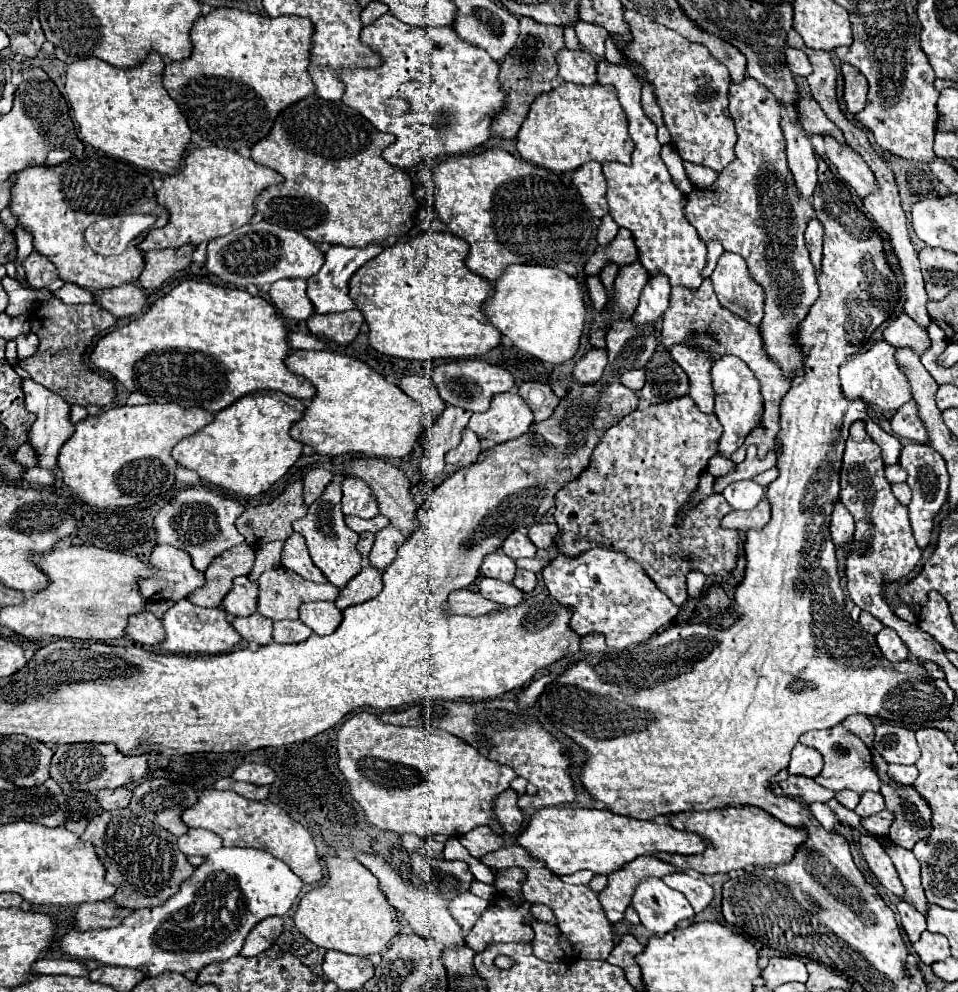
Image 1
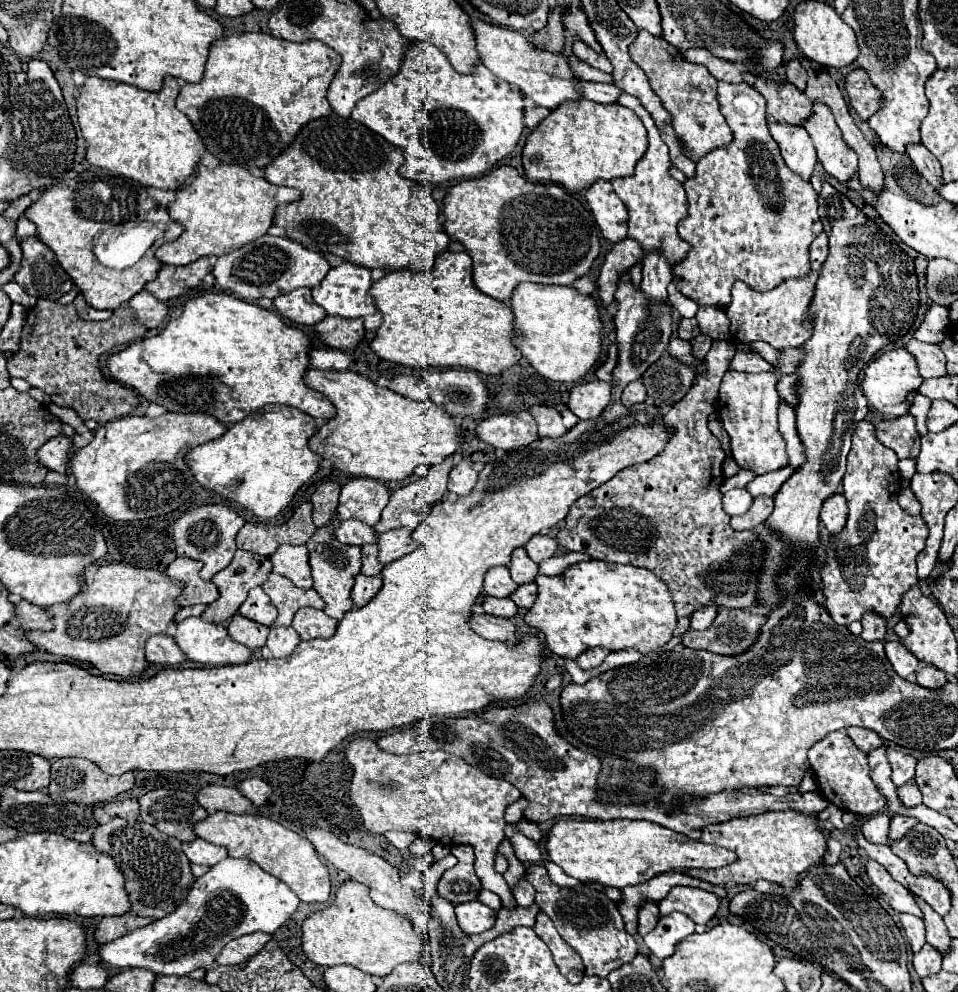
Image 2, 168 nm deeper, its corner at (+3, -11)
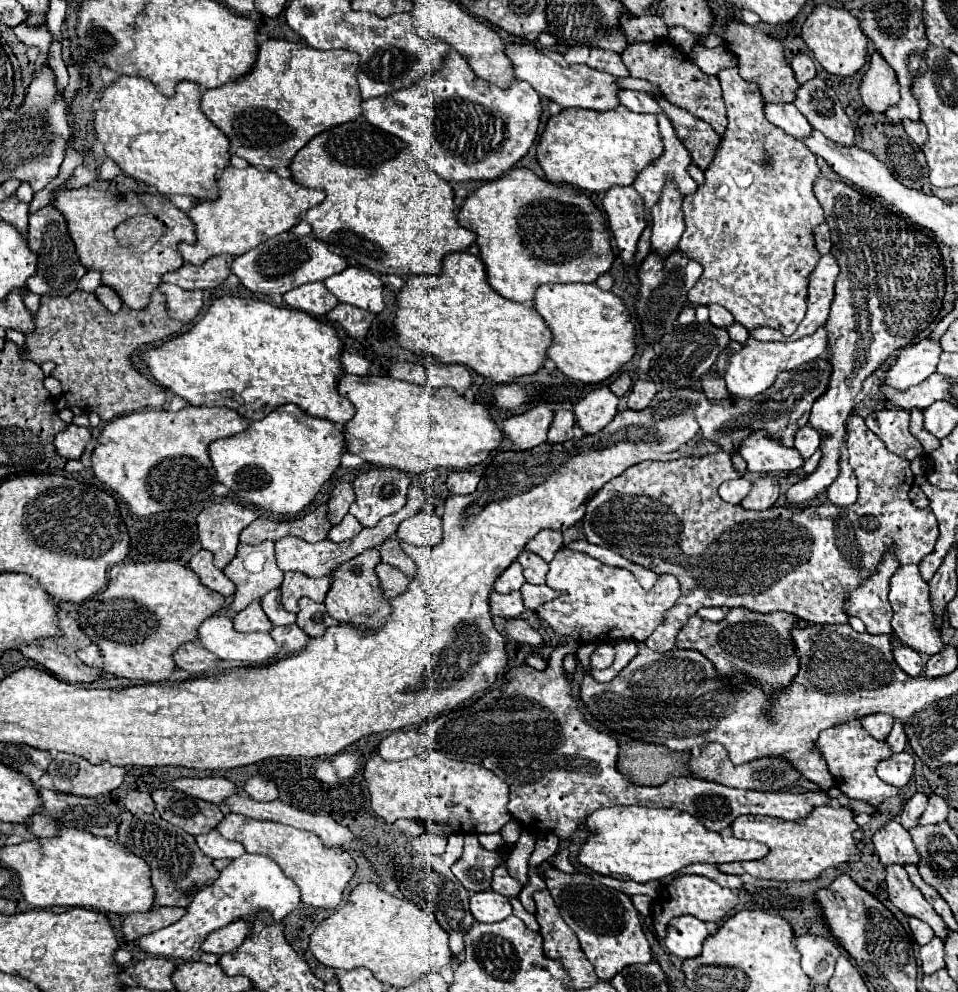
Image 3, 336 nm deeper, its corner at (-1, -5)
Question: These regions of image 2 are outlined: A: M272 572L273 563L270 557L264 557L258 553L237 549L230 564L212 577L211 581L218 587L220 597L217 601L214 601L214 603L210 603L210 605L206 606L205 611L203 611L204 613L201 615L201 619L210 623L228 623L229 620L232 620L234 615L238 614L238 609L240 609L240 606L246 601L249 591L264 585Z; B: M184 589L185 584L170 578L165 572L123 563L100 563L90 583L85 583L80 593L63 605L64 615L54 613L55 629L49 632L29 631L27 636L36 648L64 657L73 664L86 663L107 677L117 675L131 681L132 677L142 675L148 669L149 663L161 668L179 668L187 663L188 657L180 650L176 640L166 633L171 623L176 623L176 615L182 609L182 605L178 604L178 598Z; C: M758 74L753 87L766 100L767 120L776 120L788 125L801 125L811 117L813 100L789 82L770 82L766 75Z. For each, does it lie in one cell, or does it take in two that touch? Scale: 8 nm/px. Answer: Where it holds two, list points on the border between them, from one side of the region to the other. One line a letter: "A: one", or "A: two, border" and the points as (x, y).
A: one
B: two, border (166, 635), (154, 634), (145, 642), (144, 656), (149, 662)
C: one

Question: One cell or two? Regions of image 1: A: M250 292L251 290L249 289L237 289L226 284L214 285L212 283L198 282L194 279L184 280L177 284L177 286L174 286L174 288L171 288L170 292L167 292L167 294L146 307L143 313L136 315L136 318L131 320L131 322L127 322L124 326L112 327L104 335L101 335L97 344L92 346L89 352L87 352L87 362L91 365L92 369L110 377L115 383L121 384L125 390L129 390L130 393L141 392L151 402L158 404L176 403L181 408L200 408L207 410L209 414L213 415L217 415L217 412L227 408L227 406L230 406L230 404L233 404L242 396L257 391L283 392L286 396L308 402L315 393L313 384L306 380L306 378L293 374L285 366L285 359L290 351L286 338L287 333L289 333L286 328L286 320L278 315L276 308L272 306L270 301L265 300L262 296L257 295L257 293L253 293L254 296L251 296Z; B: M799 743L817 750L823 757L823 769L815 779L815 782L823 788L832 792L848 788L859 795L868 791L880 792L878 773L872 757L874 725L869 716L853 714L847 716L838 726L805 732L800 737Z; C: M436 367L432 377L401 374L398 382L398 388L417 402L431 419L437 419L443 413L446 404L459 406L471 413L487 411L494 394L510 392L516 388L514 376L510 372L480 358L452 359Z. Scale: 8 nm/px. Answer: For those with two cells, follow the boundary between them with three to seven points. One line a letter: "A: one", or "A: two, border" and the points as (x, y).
A: one
B: two, border (840, 724), (854, 733), (871, 749)
C: two, border (432, 377), (431, 381), (438, 395), (446, 403)

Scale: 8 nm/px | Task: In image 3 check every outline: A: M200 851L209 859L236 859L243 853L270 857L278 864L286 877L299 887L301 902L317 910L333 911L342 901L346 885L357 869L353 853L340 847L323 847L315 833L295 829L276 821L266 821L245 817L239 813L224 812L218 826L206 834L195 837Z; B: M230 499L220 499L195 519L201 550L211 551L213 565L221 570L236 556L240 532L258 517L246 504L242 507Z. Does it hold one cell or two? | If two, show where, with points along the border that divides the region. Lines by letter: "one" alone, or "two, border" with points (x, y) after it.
A: two, border (215, 830), (226, 838), (237, 840), (246, 852)
B: one

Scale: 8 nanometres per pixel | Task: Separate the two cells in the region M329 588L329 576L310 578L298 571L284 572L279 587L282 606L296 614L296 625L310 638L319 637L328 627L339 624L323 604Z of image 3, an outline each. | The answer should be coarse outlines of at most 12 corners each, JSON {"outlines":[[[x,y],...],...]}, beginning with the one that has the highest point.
{"outlines":[[[284,572],[279,594],[286,611],[297,614],[309,597],[323,603],[329,576],[310,578]],[[302,597],[295,623],[311,637],[339,624],[323,603]]]}

